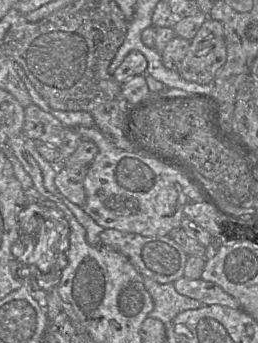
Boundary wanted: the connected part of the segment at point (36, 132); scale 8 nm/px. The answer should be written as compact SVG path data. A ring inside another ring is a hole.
M34 103L25 108L25 122L22 129L25 138L40 140L59 149L63 142L65 128L57 118Z

